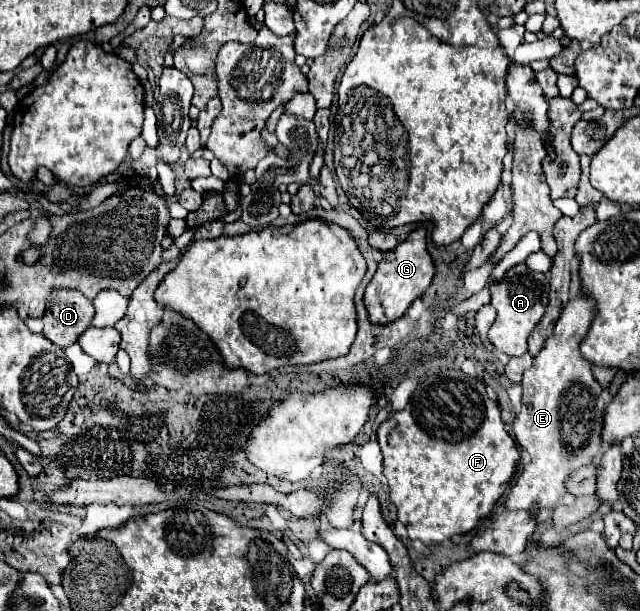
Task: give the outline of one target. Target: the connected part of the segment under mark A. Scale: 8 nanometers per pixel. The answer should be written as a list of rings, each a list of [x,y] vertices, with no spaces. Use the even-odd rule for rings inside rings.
[[[525,264],[513,266],[505,280],[499,284],[493,284],[489,288],[491,292],[491,304],[497,310],[497,318],[493,326],[489,328],[489,340],[491,344],[505,352],[507,356],[523,356],[527,352],[527,338],[533,332],[533,328],[539,324],[539,320],[545,314],[547,302],[549,302],[549,280],[541,272],[527,270]]]

